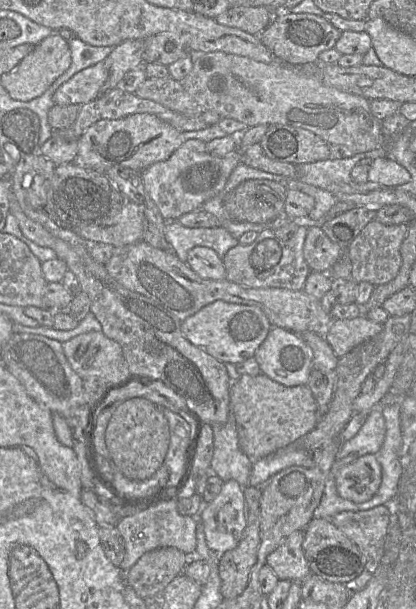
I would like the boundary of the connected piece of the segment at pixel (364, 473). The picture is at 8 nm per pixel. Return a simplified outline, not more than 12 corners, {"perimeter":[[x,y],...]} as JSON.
{"perimeter":[[365,454],[338,470],[340,497],[363,503],[375,495],[382,469]]}

